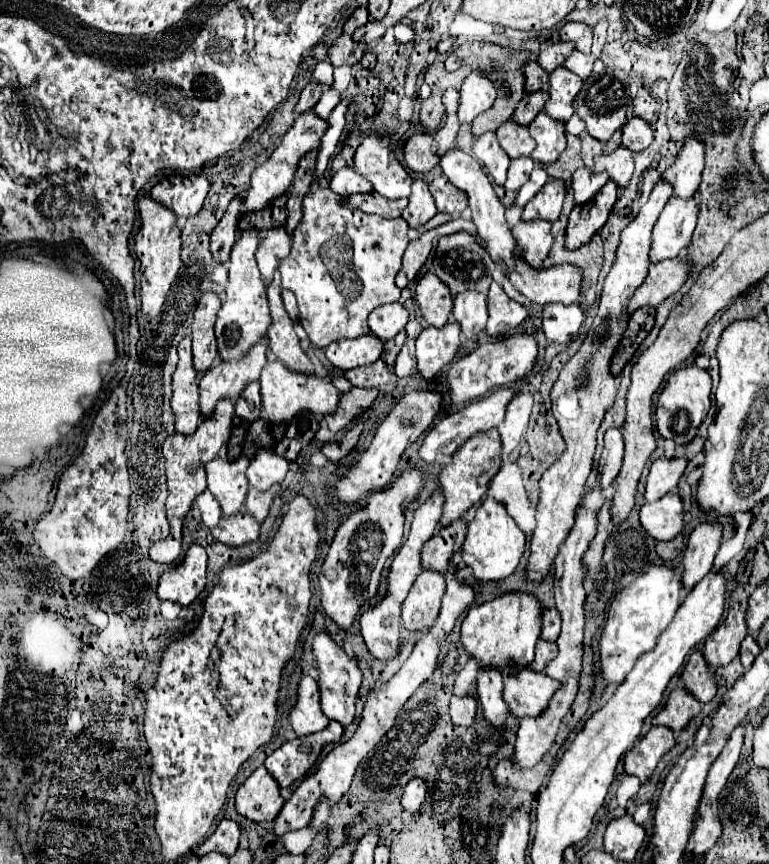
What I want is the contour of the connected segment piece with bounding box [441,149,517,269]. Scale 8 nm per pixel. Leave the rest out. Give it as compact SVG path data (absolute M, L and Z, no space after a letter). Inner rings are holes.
M451 149L443 159L441 159L441 169L443 173L449 177L449 181L459 187L467 199L469 199L469 209L471 209L471 217L473 217L473 223L477 227L477 237L483 239L485 243L485 249L487 253L491 255L493 263L501 269L509 267L511 263L515 263L515 237L511 235L511 229L505 221L505 207L501 205L501 201L497 199L495 191L493 191L493 185L487 177L487 173L483 171L481 163L475 161L471 155L463 153L461 149Z

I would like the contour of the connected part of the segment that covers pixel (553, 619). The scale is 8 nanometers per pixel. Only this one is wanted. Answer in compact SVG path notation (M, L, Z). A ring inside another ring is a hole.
M545 609L543 611L543 623L541 623L541 639L545 641L555 641L559 635L559 627L561 627L561 617L559 611L553 609Z

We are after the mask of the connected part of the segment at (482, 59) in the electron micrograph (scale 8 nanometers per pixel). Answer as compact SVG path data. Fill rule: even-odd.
M473 41L473 43L465 43L461 47L457 47L445 61L445 67L449 71L455 71L459 69L461 65L469 65L469 67L475 67L475 69L481 69L493 83L495 83L495 89L497 89L497 99L495 103L491 105L491 109L487 109L483 115L479 115L475 121L473 121L473 127L471 127L471 133L473 137L479 137L487 131L497 131L499 125L503 125L507 119L511 119L517 103L521 101L521 97L525 95L525 87L523 87L523 65L529 61L529 53L523 51L523 53L515 53L515 55L505 55L501 47L497 45L491 45L491 43L483 43L483 41Z

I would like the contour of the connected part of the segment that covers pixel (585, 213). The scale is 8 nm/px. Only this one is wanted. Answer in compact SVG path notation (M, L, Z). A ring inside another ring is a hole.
M607 183L589 203L573 207L565 231L565 247L569 251L579 249L593 239L593 235L605 225L615 199L617 199L617 185Z

